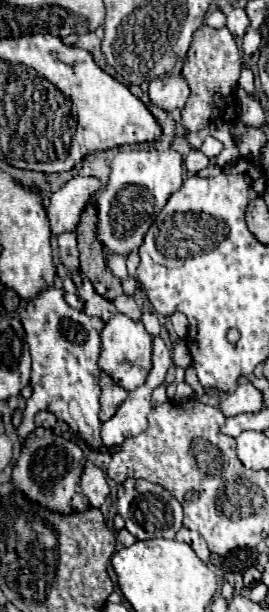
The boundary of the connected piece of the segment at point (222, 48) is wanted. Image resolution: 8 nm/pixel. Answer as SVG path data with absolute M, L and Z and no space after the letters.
M202 26L194 32L186 64L182 68L182 76L188 80L190 90L192 90L188 102L182 110L182 124L184 124L186 130L200 130L210 122L210 110L212 110L210 94L214 90L218 90L224 96L224 114L222 114L222 118L226 122L236 118L236 106L234 106L232 90L238 84L240 70L242 70L242 56L240 56L240 50L238 50L232 34L228 32L228 28L214 30L210 26Z

